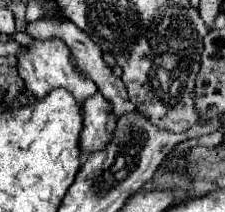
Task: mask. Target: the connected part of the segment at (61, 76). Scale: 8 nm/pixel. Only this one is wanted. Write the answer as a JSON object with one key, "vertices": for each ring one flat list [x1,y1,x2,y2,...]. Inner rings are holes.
{"vertices":[[35,40,33,46,27,46,27,52,19,56,19,76,25,80,27,90,37,100,45,98,55,88,65,88,65,90,69,90,75,96,77,104,83,106,89,96,97,94,97,86,91,80,87,80,85,76,81,76,71,66,71,62,69,62,69,50,65,48,65,44,61,44,57,40,45,40,45,42]]}

